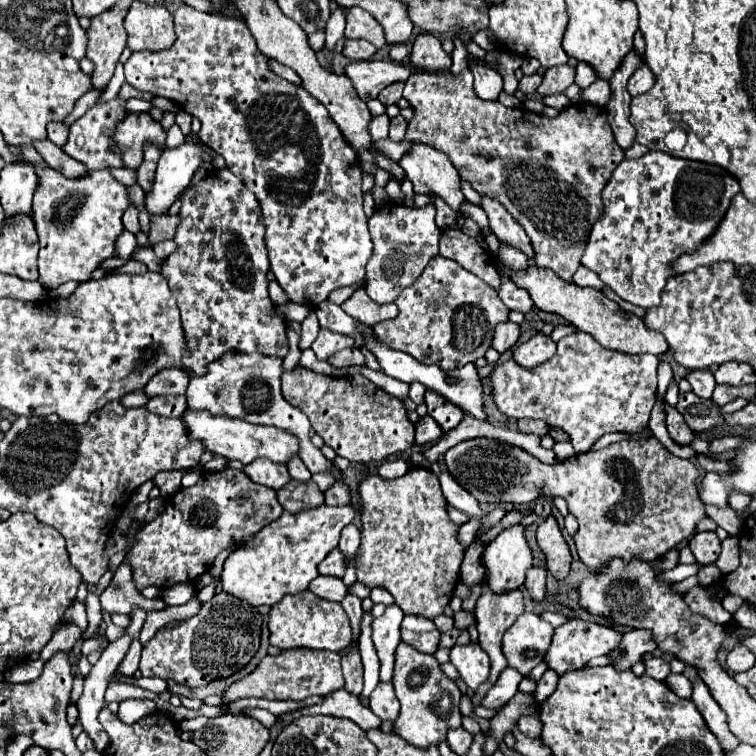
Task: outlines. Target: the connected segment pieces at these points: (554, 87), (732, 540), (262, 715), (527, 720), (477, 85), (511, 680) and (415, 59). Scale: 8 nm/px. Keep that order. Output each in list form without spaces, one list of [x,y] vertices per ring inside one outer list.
[[[568,64],[548,68],[546,74],[544,74],[544,80],[542,80],[542,84],[538,86],[536,92],[540,96],[550,96],[550,94],[564,92],[572,84],[572,74],[574,74],[574,68],[570,68]]]
[[[728,536],[724,542],[722,542],[722,552],[720,552],[720,558],[716,560],[716,568],[720,570],[722,576],[734,572],[740,564],[738,560],[738,538],[736,536]]]
[[[258,707],[255,708],[245,708],[242,710],[243,714],[252,716],[253,718],[257,719],[261,722],[265,727],[270,729],[276,721],[276,716],[273,715],[266,709],[261,709]]]
[[[520,716],[518,728],[520,728],[526,736],[530,736],[530,738],[540,738],[542,722],[540,722],[538,716]]]
[[[474,64],[470,66],[474,74],[474,92],[482,100],[498,100],[498,94],[502,92],[502,76],[486,66]]]
[[[508,666],[508,668],[500,674],[500,678],[498,678],[498,682],[492,686],[492,690],[486,694],[482,706],[486,706],[486,708],[500,708],[500,706],[504,706],[504,704],[518,692],[518,684],[520,684],[522,678],[524,678],[524,676],[522,676],[518,670],[514,670],[514,668]]]
[[[418,34],[412,46],[410,60],[414,66],[424,70],[448,70],[452,66],[450,54],[446,54],[440,46],[440,40],[432,34]]]

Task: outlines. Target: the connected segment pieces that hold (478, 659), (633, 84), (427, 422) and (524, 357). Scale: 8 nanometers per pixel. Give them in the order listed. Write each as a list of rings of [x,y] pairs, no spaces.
[[[466,644],[466,646],[452,646],[450,648],[450,662],[458,668],[462,680],[476,690],[482,682],[488,680],[490,674],[490,660],[488,654],[480,648],[480,644]]]
[[[640,66],[640,68],[632,74],[632,78],[628,80],[628,92],[630,92],[630,96],[644,94],[644,92],[648,92],[652,86],[654,86],[654,74],[652,74],[652,70],[650,70],[648,66]]]
[[[428,414],[422,416],[422,418],[414,424],[414,428],[416,428],[416,438],[414,438],[414,442],[416,442],[418,446],[422,446],[422,444],[426,444],[426,442],[432,442],[432,440],[438,440],[438,438],[442,436],[440,426],[438,426]]]
[[[536,334],[536,336],[532,336],[528,342],[518,344],[518,346],[512,350],[512,358],[514,358],[520,366],[534,368],[534,366],[546,362],[548,358],[552,358],[554,352],[556,352],[556,344],[552,342],[552,338],[550,338],[550,336],[544,336],[544,334]]]

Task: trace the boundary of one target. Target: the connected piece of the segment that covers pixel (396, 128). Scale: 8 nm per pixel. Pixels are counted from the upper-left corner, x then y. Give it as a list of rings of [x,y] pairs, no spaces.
[[[394,116],[390,120],[390,140],[400,140],[406,134],[406,120],[402,116]]]

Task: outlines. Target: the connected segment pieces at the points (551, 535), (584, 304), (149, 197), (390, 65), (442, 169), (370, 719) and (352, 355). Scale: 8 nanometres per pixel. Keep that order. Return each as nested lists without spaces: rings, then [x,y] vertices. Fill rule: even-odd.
[[[548,516],[540,526],[538,526],[538,546],[546,556],[546,568],[556,580],[564,580],[570,572],[570,550],[568,544],[554,520],[554,516]]]
[[[528,266],[526,270],[518,270],[518,272],[504,268],[500,272],[508,276],[516,286],[524,288],[538,310],[562,316],[566,322],[574,324],[580,332],[590,334],[604,348],[624,352],[624,354],[654,354],[654,356],[660,356],[670,348],[662,334],[656,334],[654,330],[650,330],[642,318],[620,310],[620,306],[612,302],[610,298],[606,298],[600,290],[580,288],[576,284],[564,282],[556,274],[552,274],[552,270],[540,268],[540,266]]]
[[[190,136],[182,146],[162,152],[154,174],[152,190],[146,192],[144,198],[144,206],[150,216],[166,214],[176,198],[190,184],[194,172],[202,164],[202,148],[198,146],[198,142],[198,136]]]
[[[364,60],[350,62],[346,66],[346,76],[352,80],[362,100],[376,98],[390,84],[406,82],[410,74],[412,74],[410,66],[396,64],[392,60]]]
[[[416,144],[400,160],[400,166],[406,172],[406,178],[414,184],[416,194],[434,194],[456,212],[466,202],[460,188],[460,174],[446,154]]]
[[[346,690],[332,692],[320,704],[314,704],[310,708],[302,708],[302,710],[296,710],[292,714],[282,714],[280,716],[282,728],[286,728],[292,720],[296,720],[300,716],[308,716],[308,714],[326,714],[326,716],[348,718],[354,724],[358,724],[362,730],[370,730],[370,728],[378,728],[380,726],[380,718],[376,714],[372,714],[370,708],[364,708],[360,704],[358,696],[348,694]]]
[[[346,348],[346,350],[340,350],[340,352],[332,354],[326,362],[330,362],[334,368],[348,368],[348,366],[364,364],[366,358],[358,348]]]

